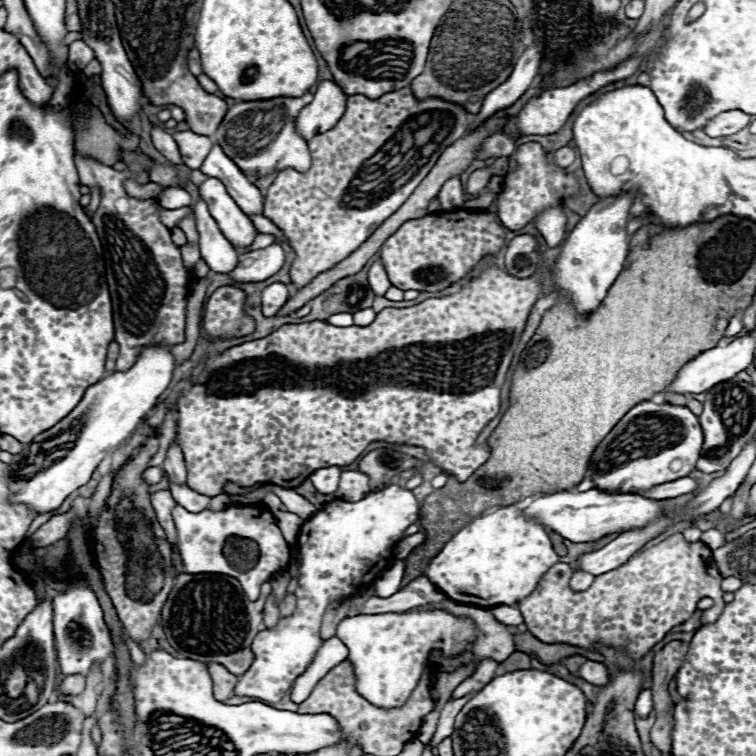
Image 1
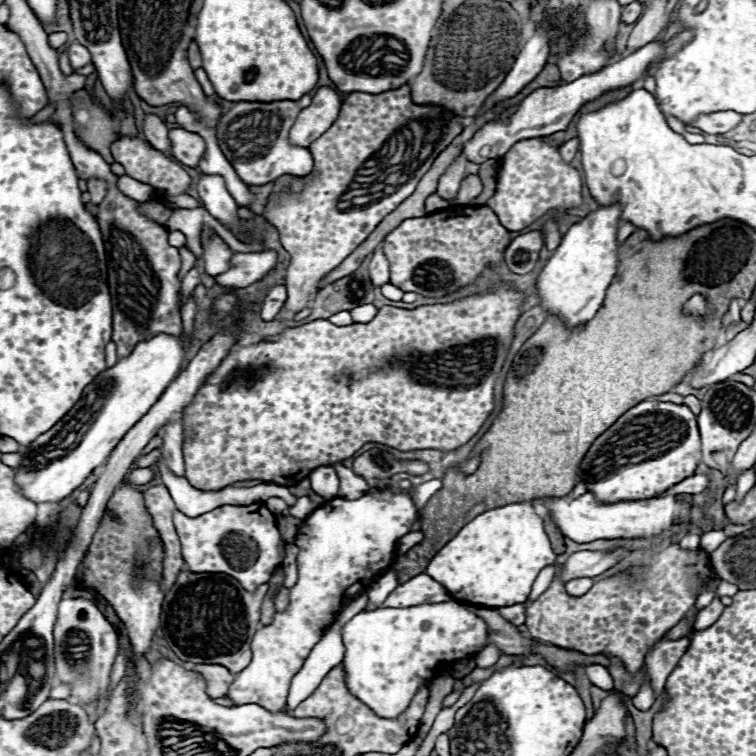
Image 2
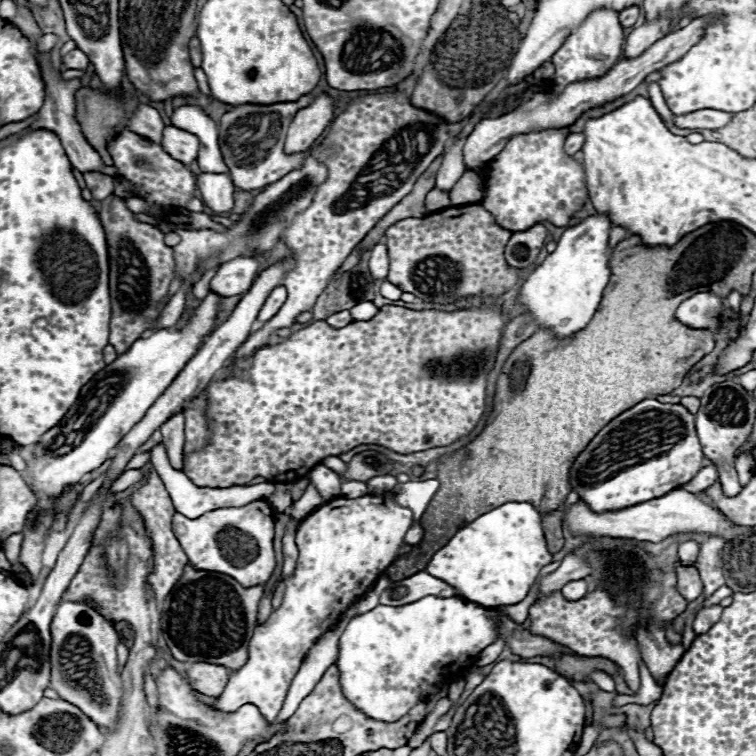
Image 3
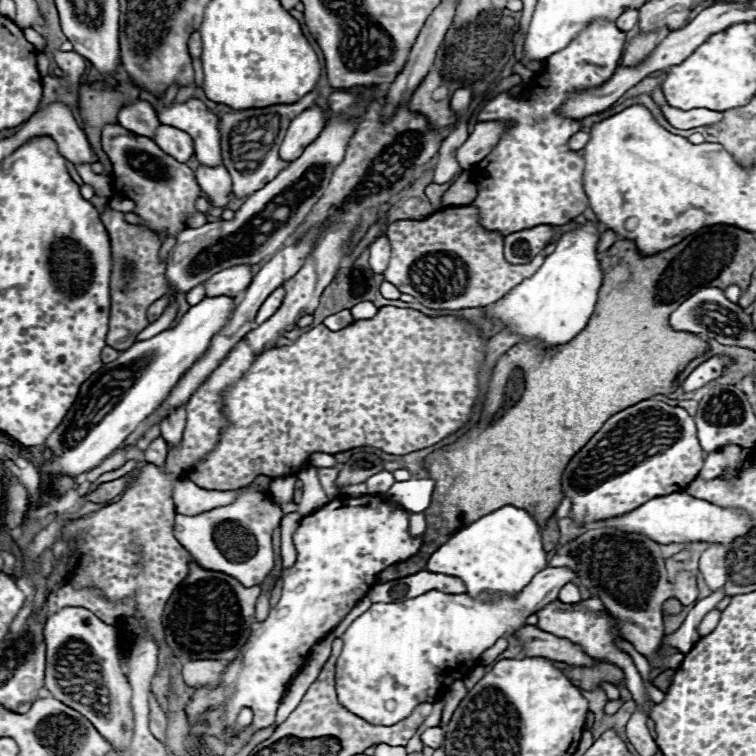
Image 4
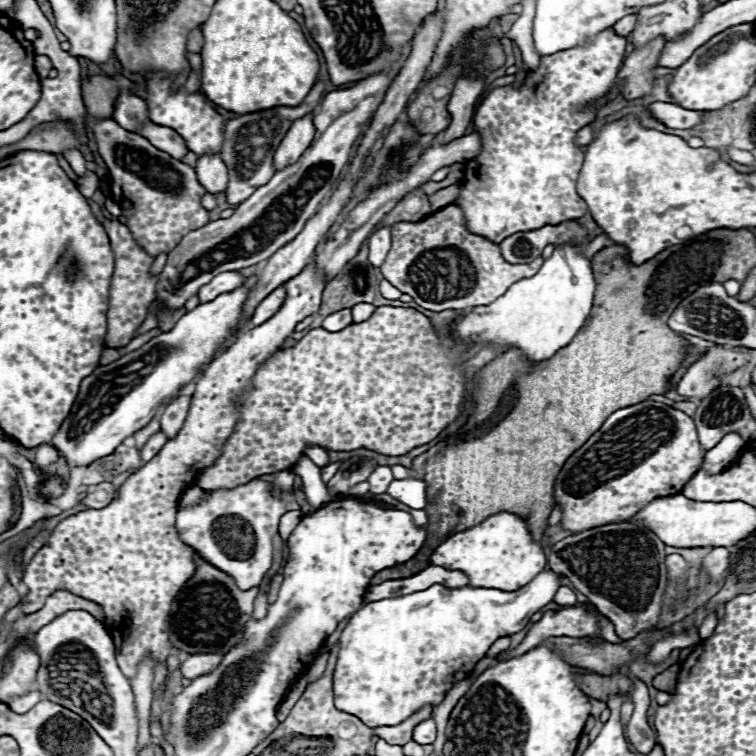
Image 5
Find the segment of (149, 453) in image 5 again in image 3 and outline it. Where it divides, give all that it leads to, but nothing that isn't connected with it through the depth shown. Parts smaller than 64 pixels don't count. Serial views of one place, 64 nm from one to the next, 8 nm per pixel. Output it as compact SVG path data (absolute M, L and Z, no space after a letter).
M162 442L156 444L150 450L150 464L156 468L156 472L164 480L164 484L166 484L170 496L172 496L176 512L184 514L186 518L198 518L200 514L206 514L210 510L218 510L218 508L224 508L224 506L244 506L244 504L252 502L252 500L268 498L276 490L274 482L262 482L262 484L254 484L254 486L230 486L230 488L200 488L200 486L192 484L192 480L184 472L178 472L178 470L174 470L170 466L168 454L166 454L166 448L164 448Z

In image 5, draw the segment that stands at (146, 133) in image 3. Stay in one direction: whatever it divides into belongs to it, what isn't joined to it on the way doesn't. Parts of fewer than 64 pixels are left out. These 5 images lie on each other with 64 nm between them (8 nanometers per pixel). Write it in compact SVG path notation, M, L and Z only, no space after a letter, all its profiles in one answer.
M122 90L122 92L118 94L112 118L114 118L122 128L126 128L126 130L136 130L138 124L150 122L144 100L138 98L138 96L134 96L134 94L130 94L128 90Z

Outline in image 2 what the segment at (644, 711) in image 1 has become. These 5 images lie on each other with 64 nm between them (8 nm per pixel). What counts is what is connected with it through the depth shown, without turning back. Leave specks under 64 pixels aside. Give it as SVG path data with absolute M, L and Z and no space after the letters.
M644 682L644 684L640 686L640 690L638 690L638 694L630 698L630 702L632 702L638 710L648 710L648 708L654 704L654 698L656 698L656 696L654 696L654 692L652 692L650 682Z

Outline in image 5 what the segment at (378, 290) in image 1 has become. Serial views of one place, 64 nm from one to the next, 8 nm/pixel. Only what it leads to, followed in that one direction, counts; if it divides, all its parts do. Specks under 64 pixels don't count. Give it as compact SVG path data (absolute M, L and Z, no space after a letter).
M382 226L376 232L372 232L368 238L368 246L370 246L370 262L376 268L380 268L390 250L390 228Z

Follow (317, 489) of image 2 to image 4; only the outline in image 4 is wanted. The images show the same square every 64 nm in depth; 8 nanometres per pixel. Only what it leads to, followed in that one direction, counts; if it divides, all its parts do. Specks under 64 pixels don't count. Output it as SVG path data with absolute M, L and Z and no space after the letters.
M320 468L318 470L318 476L320 476L320 482L322 482L322 488L330 498L336 498L336 488L334 488L334 480L338 476L338 470L336 468Z

